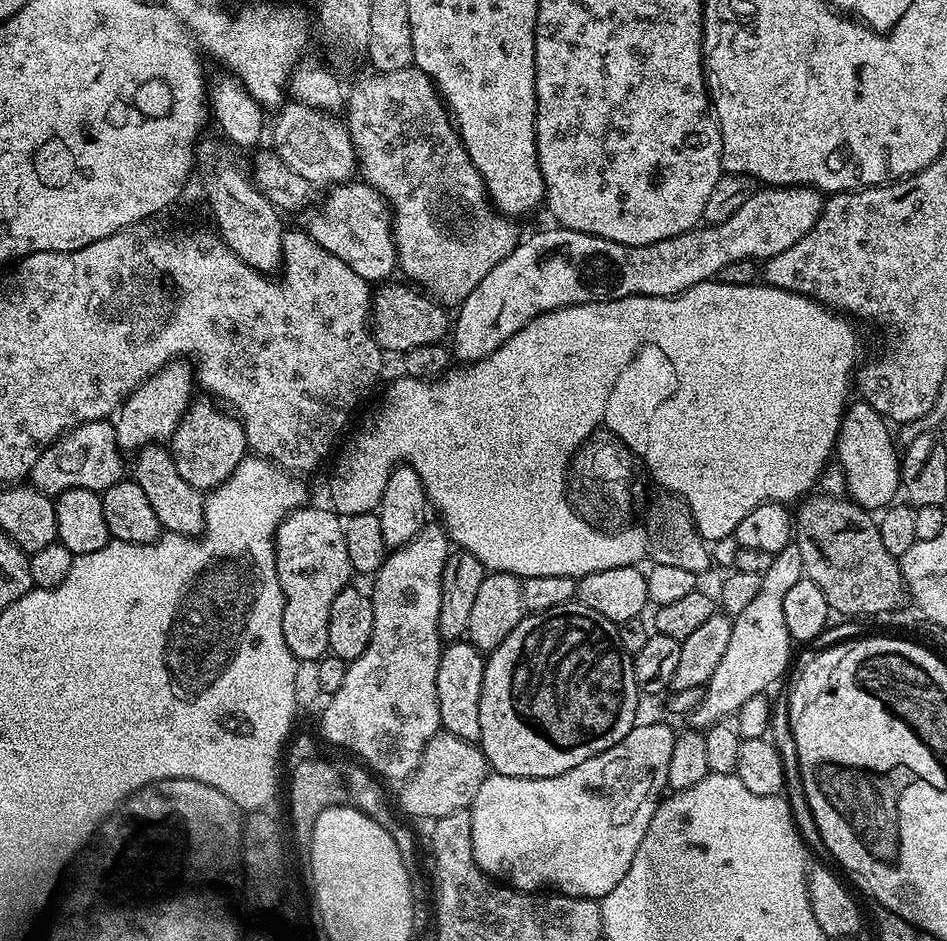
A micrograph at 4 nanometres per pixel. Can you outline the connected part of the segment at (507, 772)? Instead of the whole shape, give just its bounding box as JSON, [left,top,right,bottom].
[478,602,642,778]

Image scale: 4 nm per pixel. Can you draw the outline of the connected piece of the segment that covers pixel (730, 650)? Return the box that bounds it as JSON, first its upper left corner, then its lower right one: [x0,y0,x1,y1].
[691,543,803,730]

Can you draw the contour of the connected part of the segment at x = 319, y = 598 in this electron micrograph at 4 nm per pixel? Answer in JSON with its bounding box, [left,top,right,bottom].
[276,507,354,662]

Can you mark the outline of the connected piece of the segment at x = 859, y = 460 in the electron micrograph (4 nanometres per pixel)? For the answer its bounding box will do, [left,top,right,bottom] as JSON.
[836,400,901,512]

